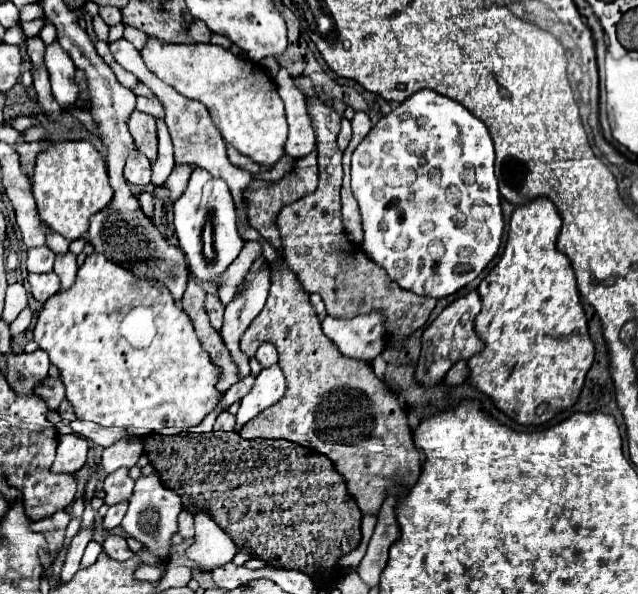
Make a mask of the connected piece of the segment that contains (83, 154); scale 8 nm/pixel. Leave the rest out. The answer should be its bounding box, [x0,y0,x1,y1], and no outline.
[32,140,112,240]

